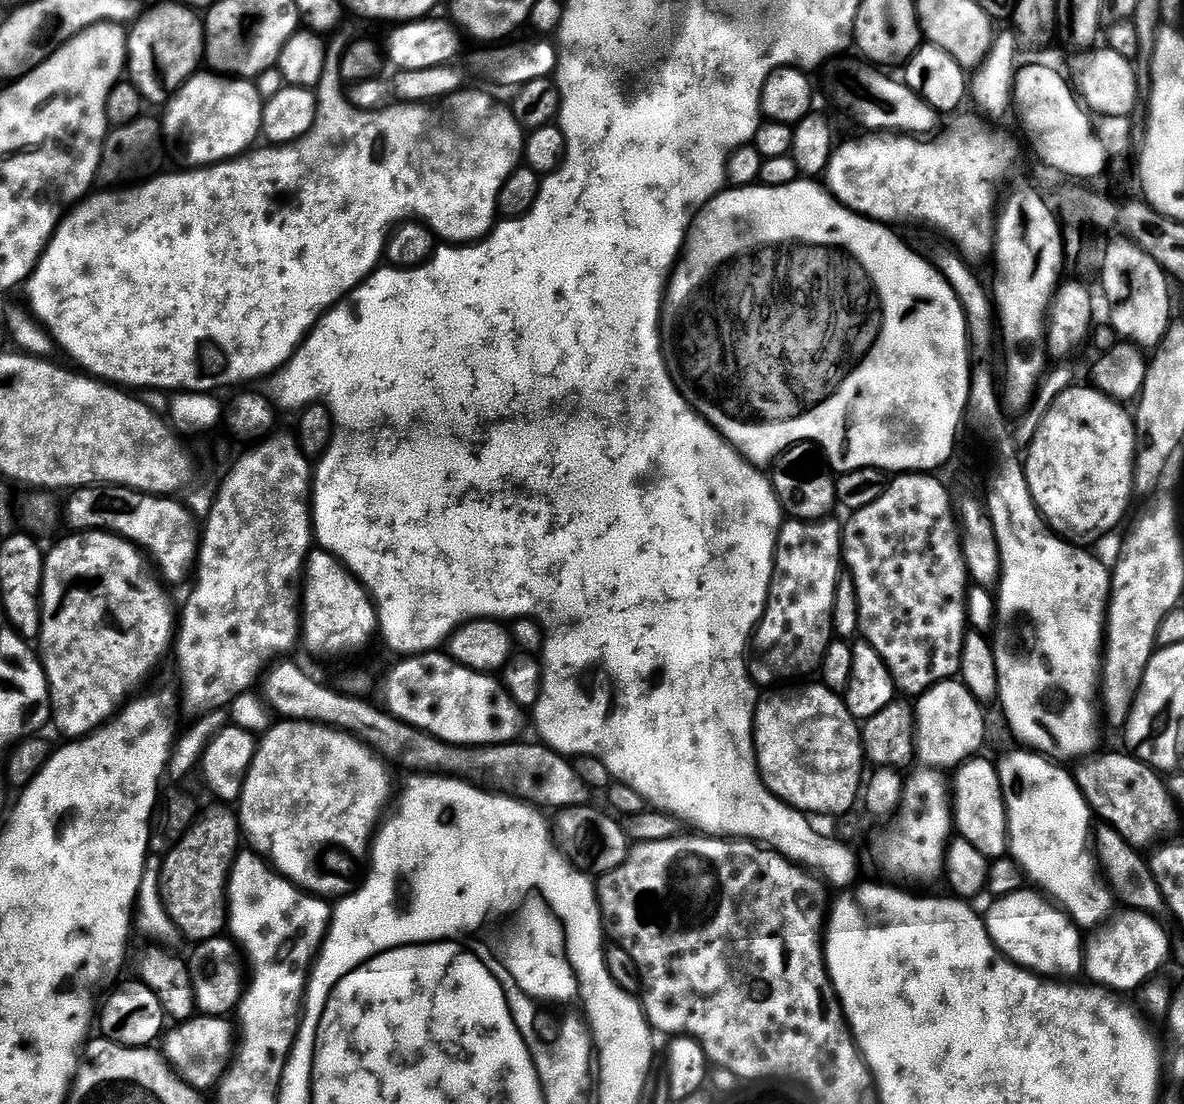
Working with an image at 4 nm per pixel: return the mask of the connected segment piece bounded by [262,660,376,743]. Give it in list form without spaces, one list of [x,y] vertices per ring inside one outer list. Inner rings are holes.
[[[290,660],[283,661],[278,668],[273,667],[265,677],[263,697],[268,706],[286,720],[301,723],[325,724],[343,730],[355,736],[363,743],[374,738],[374,732],[366,730],[372,724],[375,707],[369,706],[363,699],[353,698],[337,691],[325,690],[316,681],[309,678],[298,668],[294,668]]]

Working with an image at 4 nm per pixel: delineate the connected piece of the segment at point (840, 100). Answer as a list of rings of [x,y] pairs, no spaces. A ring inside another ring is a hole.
[[[843,60],[826,69],[826,94],[833,104],[847,112],[870,132],[893,132],[922,138],[935,133],[939,113],[899,79],[884,74],[883,69],[868,62]],[[838,63],[838,64],[836,64]]]

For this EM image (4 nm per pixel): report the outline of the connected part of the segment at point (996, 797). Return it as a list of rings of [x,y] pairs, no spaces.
[[[973,758],[967,764],[955,769],[956,784],[951,785],[954,828],[959,839],[970,842],[989,858],[1000,858],[1009,851],[1008,847],[1008,811],[1004,805],[1004,795],[1000,785],[1000,773],[995,763]]]

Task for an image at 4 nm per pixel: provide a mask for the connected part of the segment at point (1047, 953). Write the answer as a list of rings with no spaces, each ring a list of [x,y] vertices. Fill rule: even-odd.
[[[1021,890],[993,899],[992,909],[986,916],[986,931],[996,943],[997,948],[1012,961],[1013,964],[1044,978],[1060,978],[1056,976],[1081,975],[1084,967],[1084,948],[1082,932],[1055,903],[1049,902],[1039,891]]]

